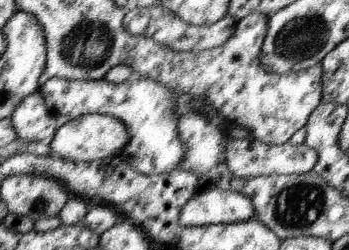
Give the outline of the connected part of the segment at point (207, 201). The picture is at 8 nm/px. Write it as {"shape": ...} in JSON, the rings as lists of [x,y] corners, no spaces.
{"shape":[[[210,188],[198,191],[189,197],[189,200],[179,210],[179,226],[207,226],[214,224],[229,224],[245,222],[254,218],[253,204],[245,195],[221,188]]]}

